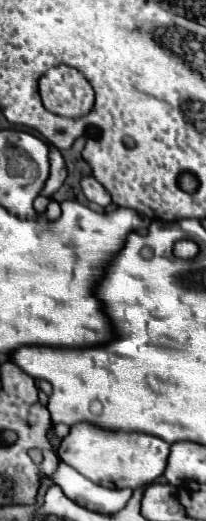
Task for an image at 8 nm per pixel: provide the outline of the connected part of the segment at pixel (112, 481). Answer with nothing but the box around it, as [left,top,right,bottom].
[57,423,169,489]

